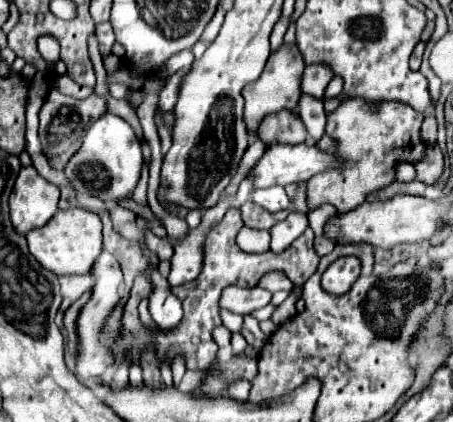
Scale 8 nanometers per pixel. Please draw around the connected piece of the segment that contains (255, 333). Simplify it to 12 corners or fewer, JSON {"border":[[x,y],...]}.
{"border":[[244,316],[240,334],[256,350],[266,344],[256,318]]}

